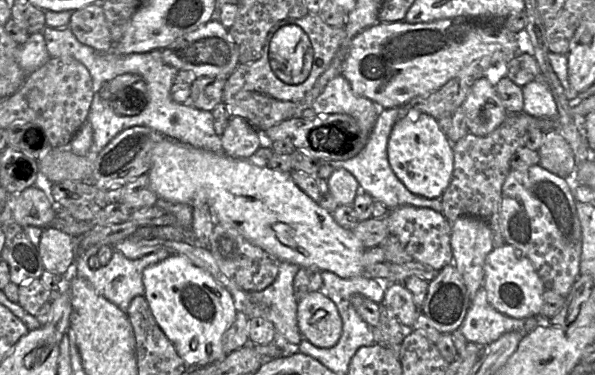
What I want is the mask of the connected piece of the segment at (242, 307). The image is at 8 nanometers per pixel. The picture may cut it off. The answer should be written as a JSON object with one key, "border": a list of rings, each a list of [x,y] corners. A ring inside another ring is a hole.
{"border":[[[281,262],[274,282],[262,291],[253,291],[246,294],[241,290],[230,290],[236,311],[243,312],[249,319],[264,318],[273,323],[276,333],[283,336],[288,342],[298,345],[302,336],[297,324],[297,301],[293,292],[293,280],[299,266]]]}

